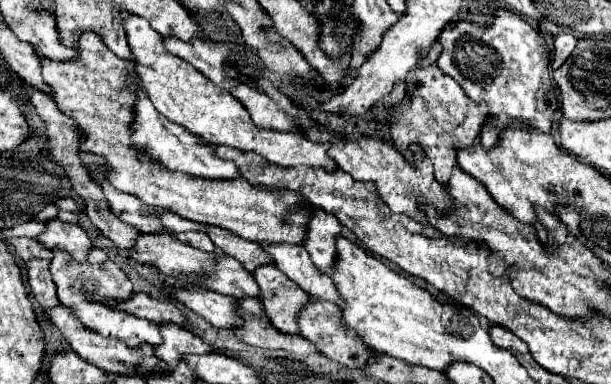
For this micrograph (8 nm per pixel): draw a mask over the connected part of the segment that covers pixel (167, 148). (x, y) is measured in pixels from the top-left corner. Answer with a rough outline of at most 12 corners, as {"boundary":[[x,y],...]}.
{"boundary":[[136,95],[132,139],[160,165],[208,179],[238,175],[204,139]]}

